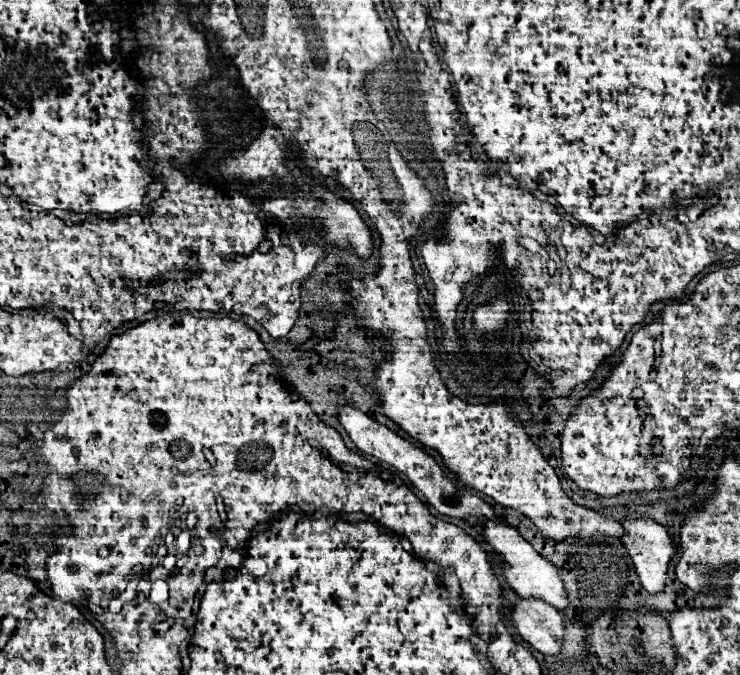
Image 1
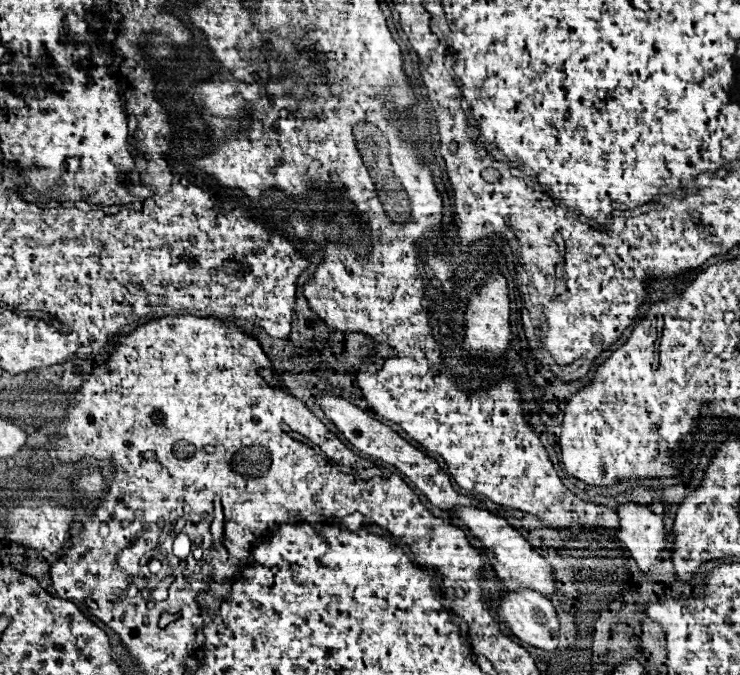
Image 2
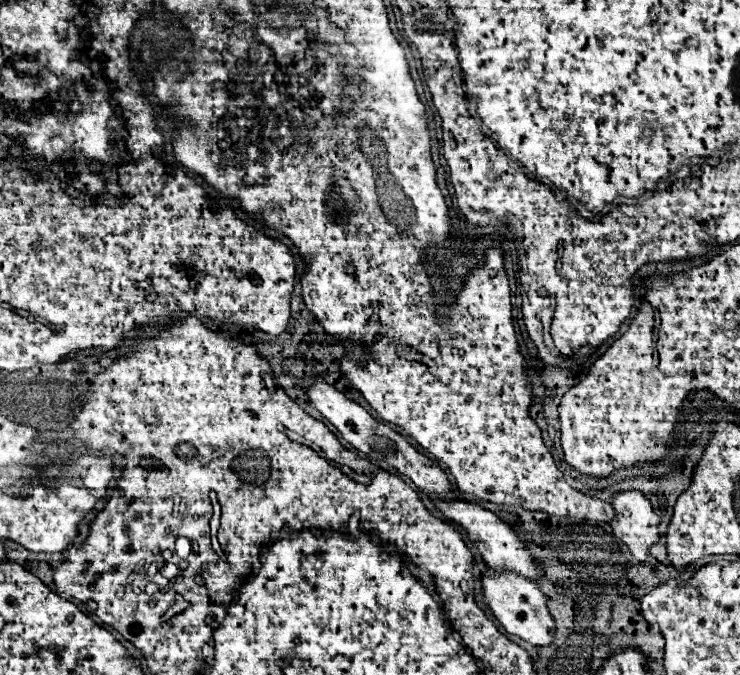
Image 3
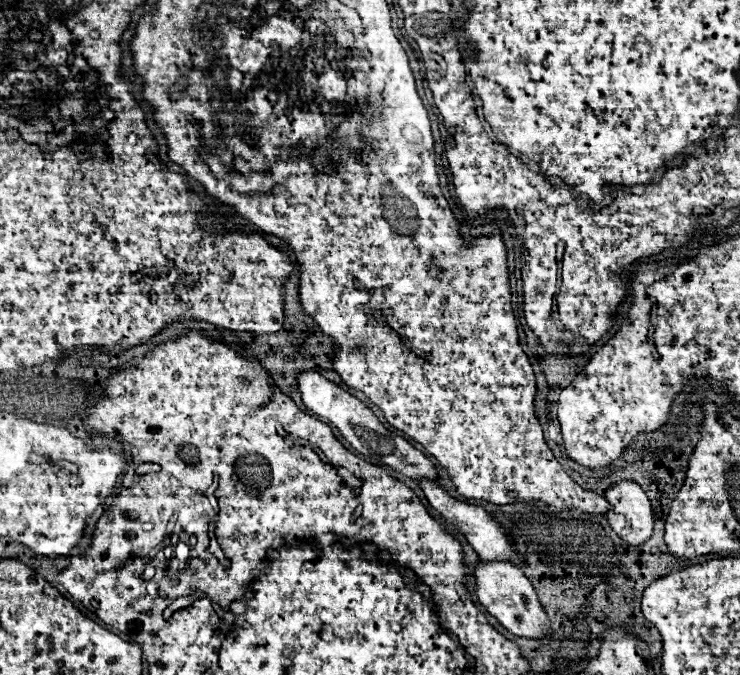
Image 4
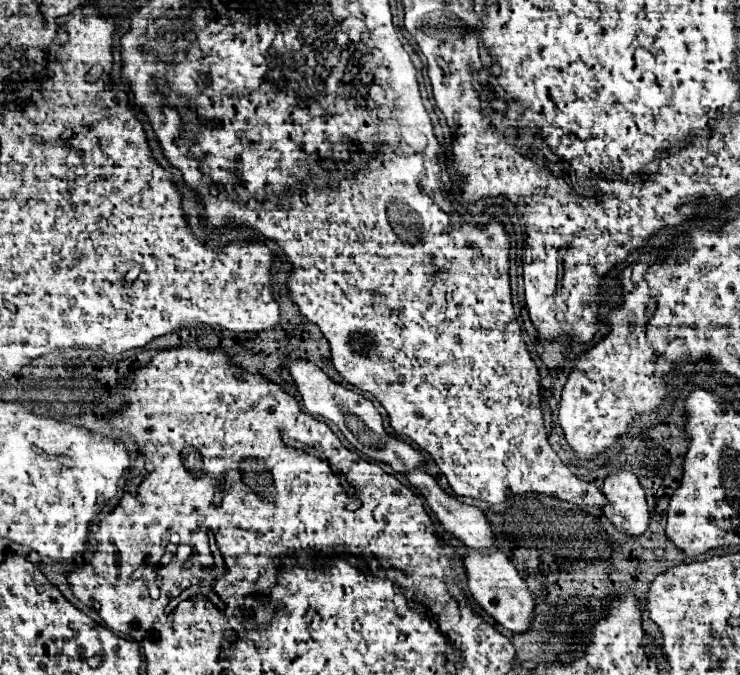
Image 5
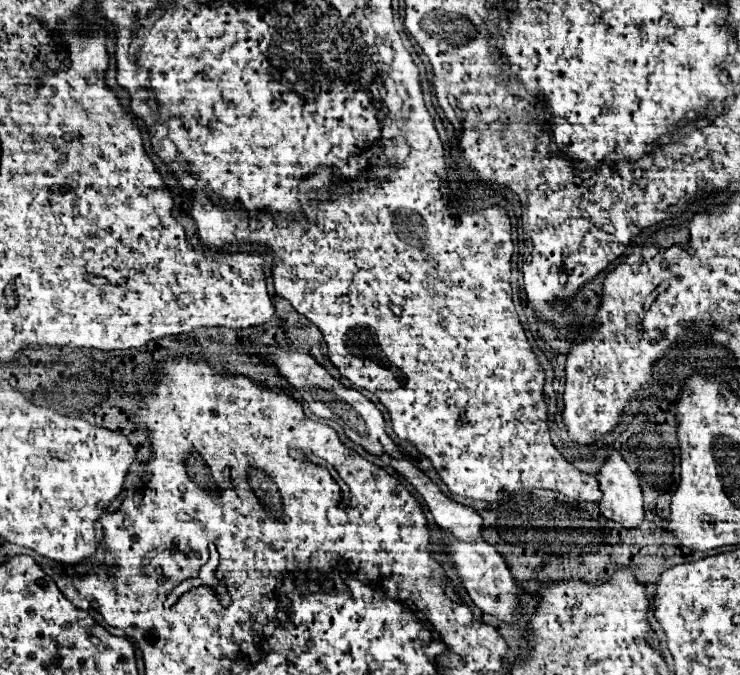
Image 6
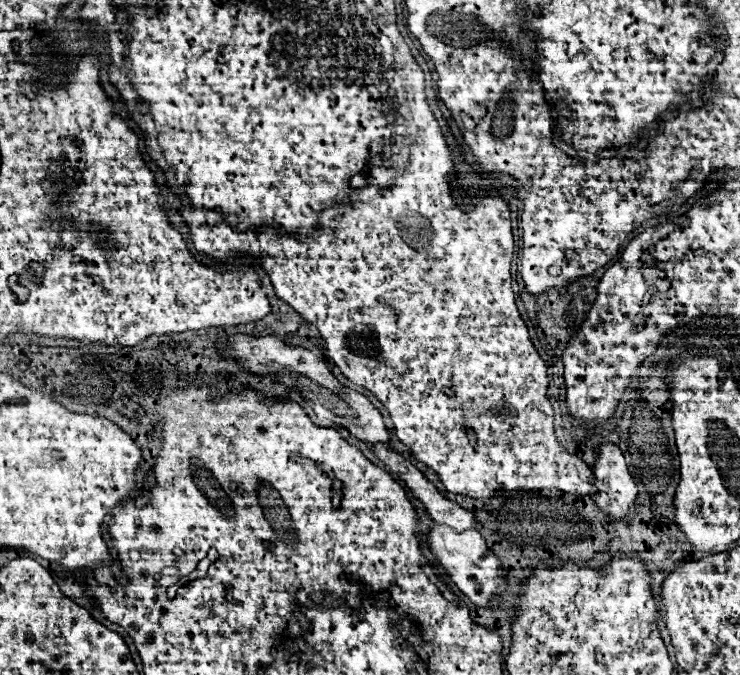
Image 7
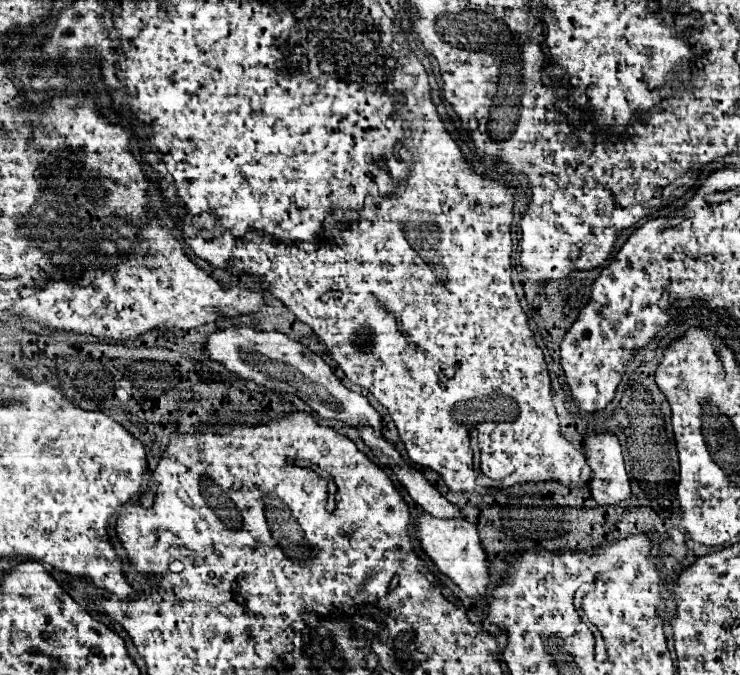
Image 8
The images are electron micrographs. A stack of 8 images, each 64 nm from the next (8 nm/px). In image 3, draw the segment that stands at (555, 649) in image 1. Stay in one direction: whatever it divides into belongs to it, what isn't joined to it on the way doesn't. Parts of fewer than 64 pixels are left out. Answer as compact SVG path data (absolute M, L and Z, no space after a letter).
M490 568L482 576L482 594L484 602L498 618L498 622L506 628L508 634L514 634L530 644L548 646L554 642L554 620L546 608L546 598L538 590L538 586L516 572L498 572Z

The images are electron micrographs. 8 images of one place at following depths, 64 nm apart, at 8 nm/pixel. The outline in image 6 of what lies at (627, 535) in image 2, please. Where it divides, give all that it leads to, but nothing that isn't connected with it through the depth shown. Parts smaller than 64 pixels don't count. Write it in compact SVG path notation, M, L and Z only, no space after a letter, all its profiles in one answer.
M610 448L608 452L610 456L596 476L602 490L598 508L608 520L620 522L628 530L640 528L644 520L644 506L638 478L616 450Z

